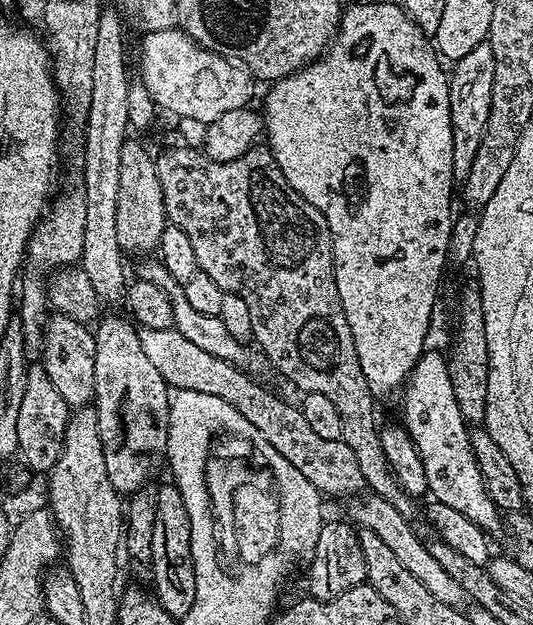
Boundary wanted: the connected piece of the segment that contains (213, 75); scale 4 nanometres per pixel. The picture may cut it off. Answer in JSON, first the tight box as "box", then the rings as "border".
{"box":[137,26,257,125],"border":[[[176,26],[169,30],[149,32],[142,39],[137,76],[143,80],[145,89],[149,90],[156,109],[163,111],[164,108],[179,120],[197,119],[209,125],[217,118],[221,118],[221,114],[229,114],[229,110],[241,110],[252,103],[251,95],[254,94],[257,84],[251,73],[234,60],[227,60],[221,54],[213,54],[205,50],[197,42],[193,42],[193,38],[186,36],[182,28]]]}

